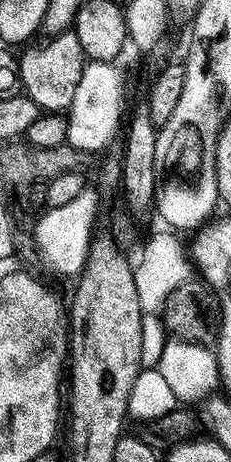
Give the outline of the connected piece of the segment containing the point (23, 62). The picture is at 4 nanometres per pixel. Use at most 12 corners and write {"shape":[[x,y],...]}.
{"shape":[[75,32],[19,55],[19,85],[63,115],[89,61]]}

